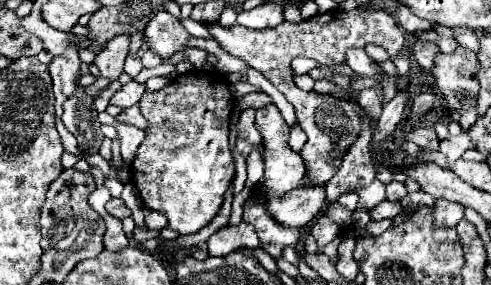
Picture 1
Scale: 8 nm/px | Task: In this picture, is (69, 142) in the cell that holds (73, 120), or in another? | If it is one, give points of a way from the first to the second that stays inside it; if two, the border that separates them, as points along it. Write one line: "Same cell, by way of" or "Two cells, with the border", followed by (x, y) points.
Two cells, with the border (61, 117), (64, 127), (78, 140), (78, 147), (83, 152), (83, 155)

